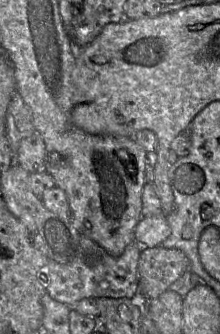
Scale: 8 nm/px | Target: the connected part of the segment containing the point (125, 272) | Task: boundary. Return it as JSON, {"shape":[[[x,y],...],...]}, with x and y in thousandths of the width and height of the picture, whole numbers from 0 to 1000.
{"shape":[[[368,701],[345,763],[323,784],[273,790],[223,775],[195,802],[209,874],[236,895],[318,919],[391,892],[600,895],[627,871],[636,749],[641,734],[609,722],[545,766],[514,769],[414,713]]]}

